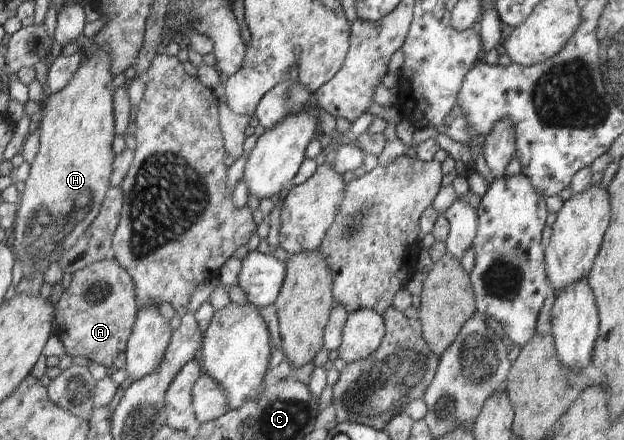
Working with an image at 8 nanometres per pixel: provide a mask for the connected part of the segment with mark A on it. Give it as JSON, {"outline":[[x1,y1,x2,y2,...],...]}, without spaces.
{"outline":[[114,258,103,259,72,274,70,286,55,304,55,335,62,341,66,355,82,355,112,370,114,359,126,351,139,308,130,274]]}

